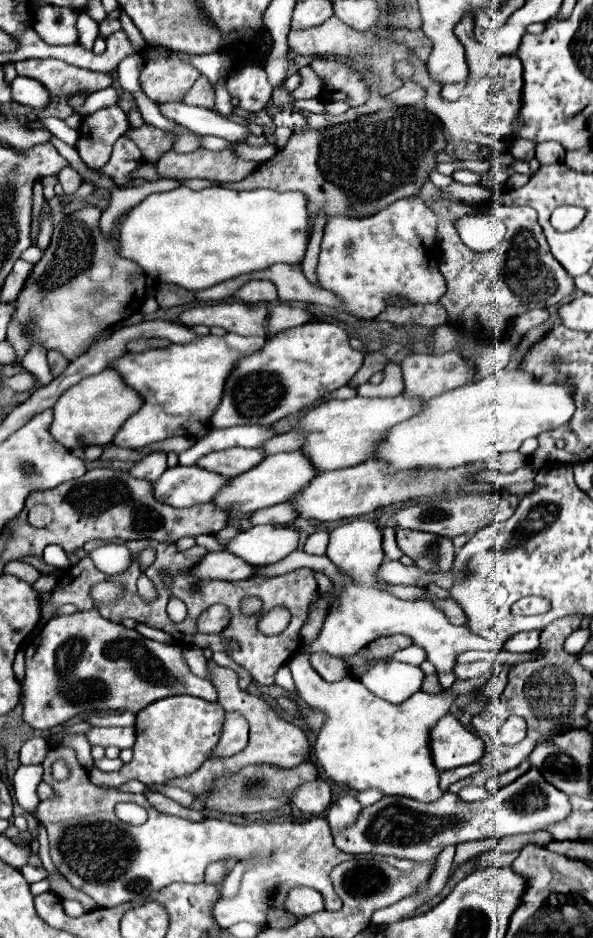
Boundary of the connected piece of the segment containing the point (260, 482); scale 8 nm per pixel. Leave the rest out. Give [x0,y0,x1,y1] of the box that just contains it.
[214,450,316,514]

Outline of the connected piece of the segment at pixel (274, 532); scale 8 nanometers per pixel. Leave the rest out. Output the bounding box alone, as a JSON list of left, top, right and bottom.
[228,526,298,566]

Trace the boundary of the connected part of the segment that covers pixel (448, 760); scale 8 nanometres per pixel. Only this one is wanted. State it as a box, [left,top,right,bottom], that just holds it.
[432,714,482,772]

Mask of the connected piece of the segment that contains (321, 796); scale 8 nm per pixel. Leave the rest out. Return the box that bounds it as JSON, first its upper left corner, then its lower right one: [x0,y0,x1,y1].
[292,778,330,816]

